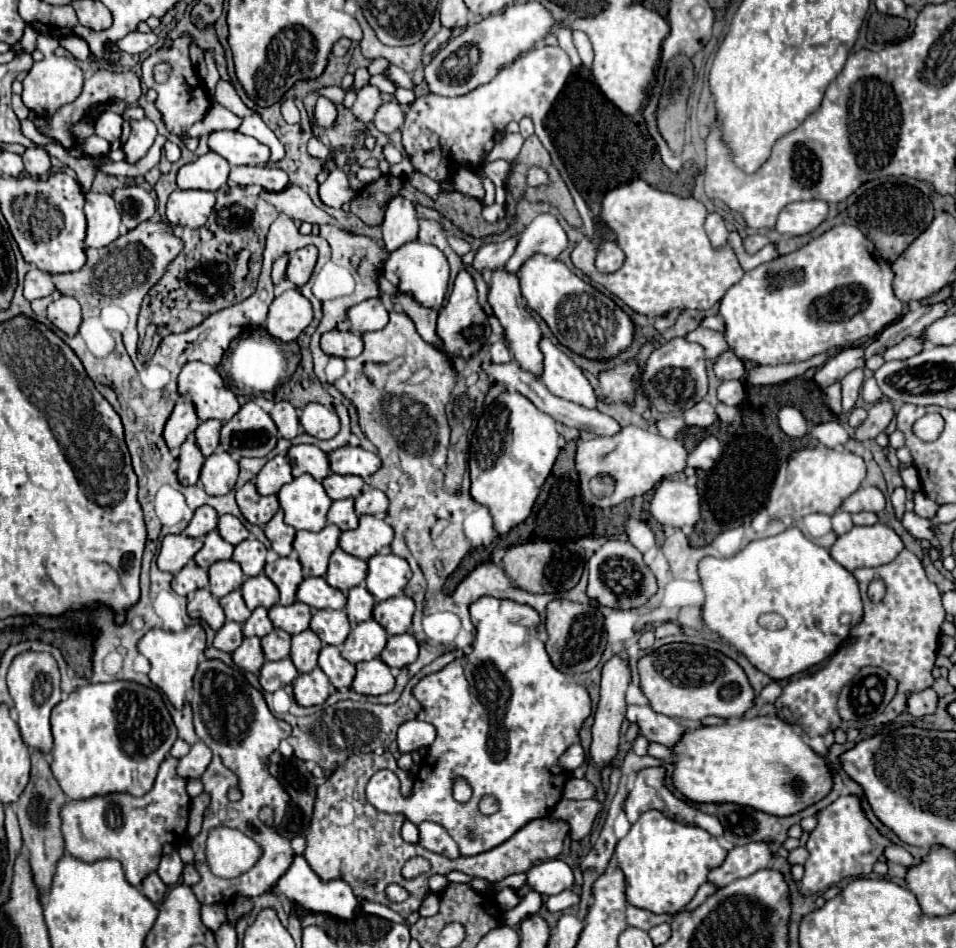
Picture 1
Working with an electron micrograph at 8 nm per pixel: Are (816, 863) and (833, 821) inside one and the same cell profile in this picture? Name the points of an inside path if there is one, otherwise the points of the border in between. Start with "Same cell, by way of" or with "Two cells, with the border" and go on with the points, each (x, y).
Same cell, by way of (820, 858)

